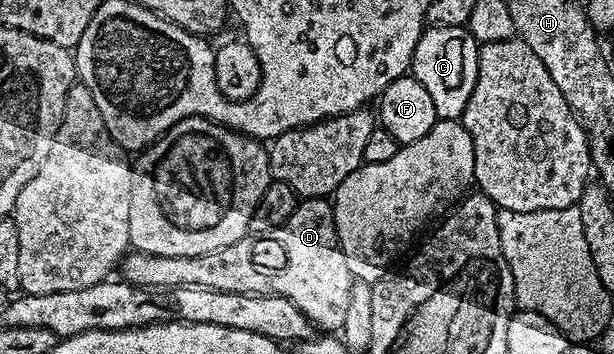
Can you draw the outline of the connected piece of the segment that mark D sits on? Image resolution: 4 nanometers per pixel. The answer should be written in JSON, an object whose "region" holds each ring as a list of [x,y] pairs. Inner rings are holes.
{"region":[[[307,198],[298,201],[295,212],[279,228],[271,232],[248,233],[235,244],[203,256],[155,256],[138,252],[126,253],[120,267],[124,281],[132,286],[202,286],[215,288],[219,292],[243,292],[244,294],[274,294],[291,300],[301,312],[321,332],[339,332],[347,316],[347,307],[351,305],[351,288],[354,276],[347,268],[347,256],[337,243],[337,229],[333,219],[333,207],[325,198]]]}

